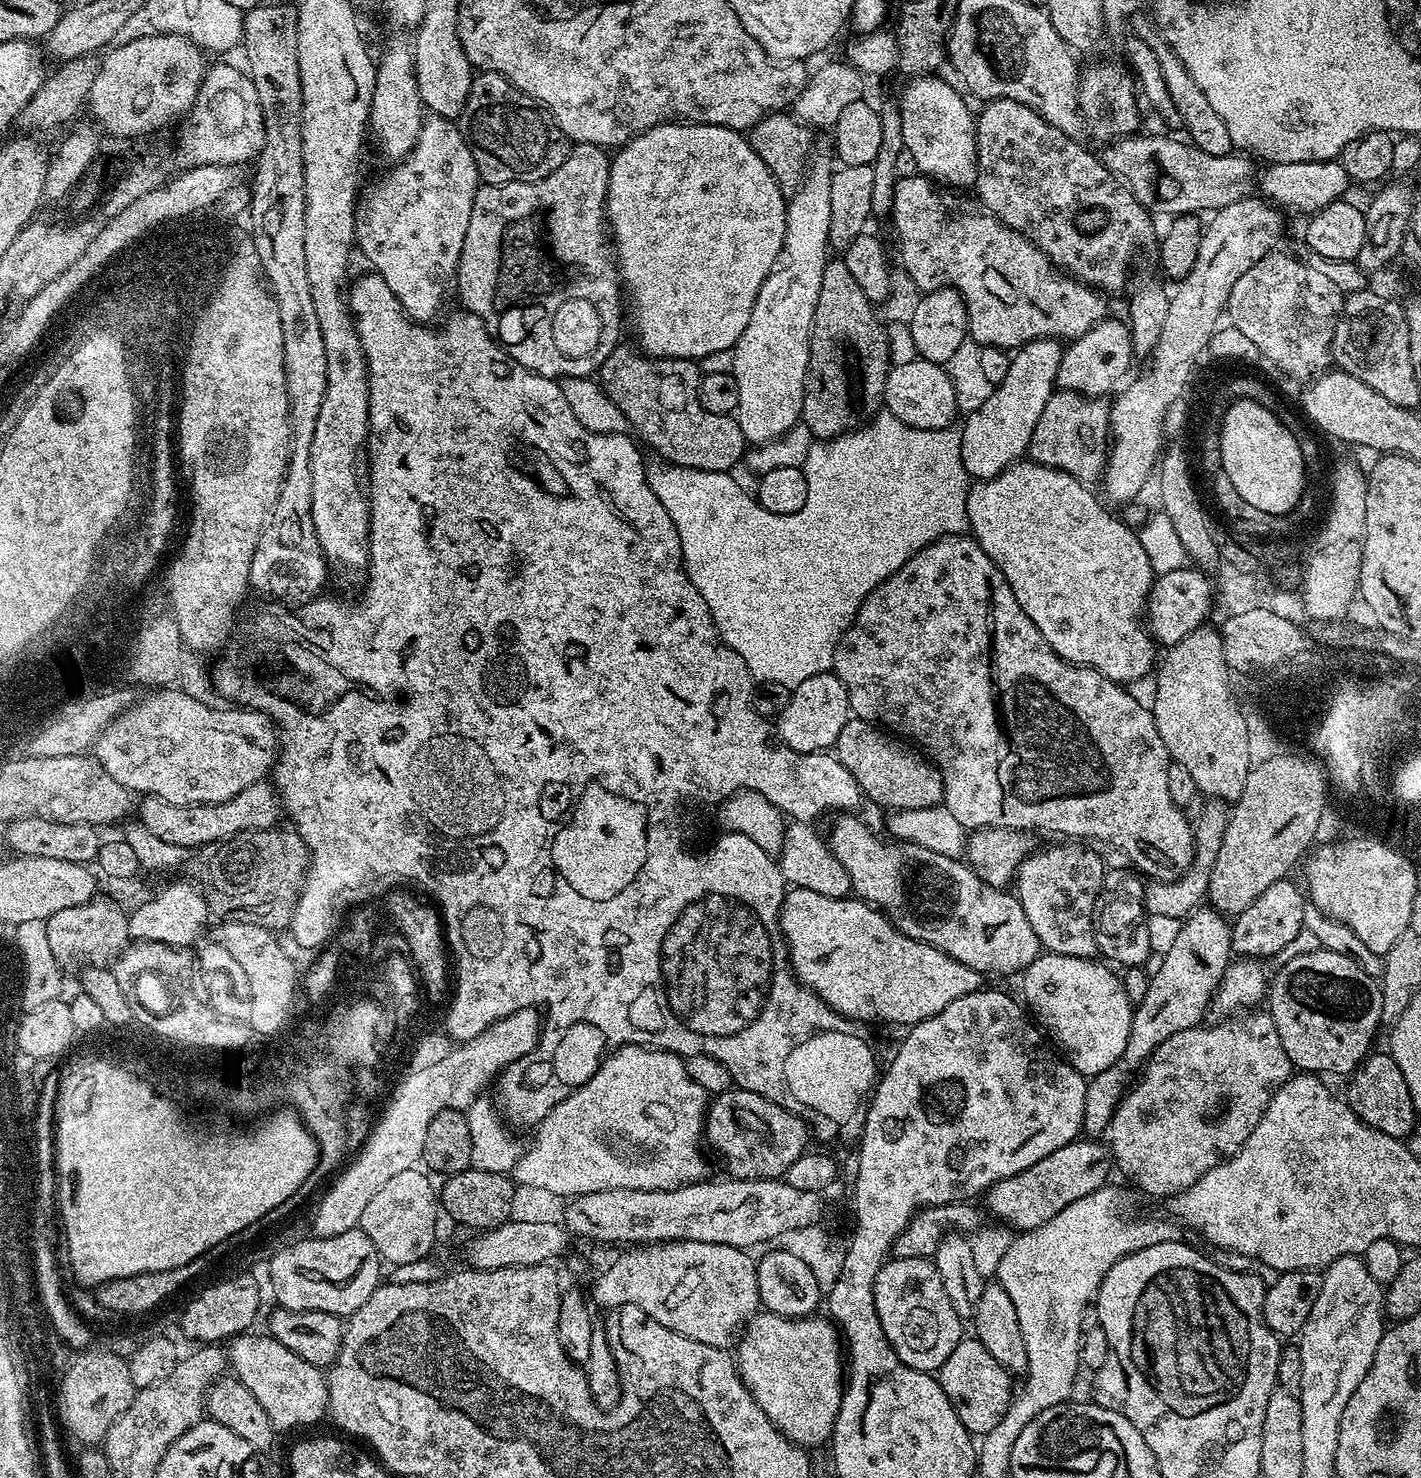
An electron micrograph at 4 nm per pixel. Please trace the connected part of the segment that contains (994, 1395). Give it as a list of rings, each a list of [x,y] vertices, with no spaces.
[[[962,1338],[954,1346],[950,1358],[942,1362],[938,1379],[942,1390],[946,1390],[946,1398],[950,1398],[950,1406],[954,1406],[954,1414],[958,1414],[962,1426],[976,1438],[982,1438],[1002,1422],[1002,1414],[1006,1414],[1014,1399],[1013,1373],[1006,1371],[998,1358],[975,1338]]]

